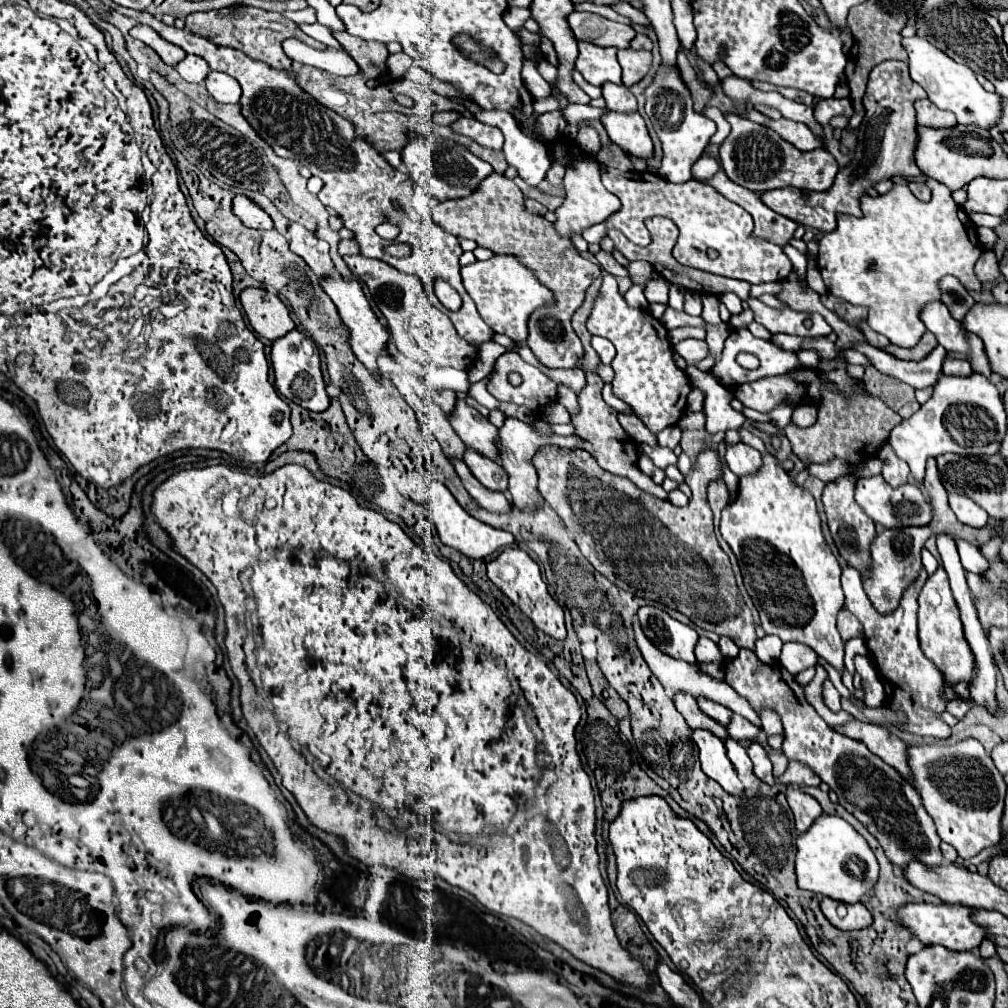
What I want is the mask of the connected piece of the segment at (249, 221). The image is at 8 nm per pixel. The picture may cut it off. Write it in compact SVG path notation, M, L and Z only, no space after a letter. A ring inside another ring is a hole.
M234 195L232 211L250 229L274 229L272 219L256 203L252 203L246 195Z

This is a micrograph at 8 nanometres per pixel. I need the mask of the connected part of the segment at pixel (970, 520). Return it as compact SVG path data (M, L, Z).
M948 495L950 509L956 513L958 521L970 527L984 527L988 523L988 513L980 509L974 501L970 501L966 495Z

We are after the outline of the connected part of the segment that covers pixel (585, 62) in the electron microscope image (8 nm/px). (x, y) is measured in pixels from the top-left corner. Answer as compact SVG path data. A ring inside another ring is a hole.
M578 39L578 59L576 69L592 85L602 85L604 81L622 83L620 65L616 61L614 47L598 47L588 41Z

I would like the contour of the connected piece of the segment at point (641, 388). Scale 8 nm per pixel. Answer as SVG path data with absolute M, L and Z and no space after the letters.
M606 274L600 293L594 301L592 313L586 321L586 327L592 335L606 337L616 347L616 357L612 361L612 369L616 373L612 381L614 395L620 397L634 411L634 415L638 415L638 419L650 429L652 435L660 433L670 425L676 425L682 411L686 411L686 395L690 393L690 381L682 371L686 367L686 361L678 353L674 353L672 359L672 347L664 325L648 311L630 307L618 293L615 277Z

